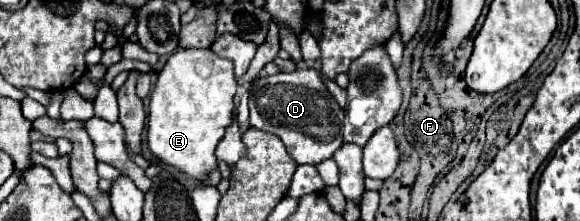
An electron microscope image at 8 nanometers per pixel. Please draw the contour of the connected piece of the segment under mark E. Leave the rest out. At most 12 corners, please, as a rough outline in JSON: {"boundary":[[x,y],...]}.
{"boundary":[[178,49],[148,105],[148,147],[202,181],[232,123],[234,63]]}

